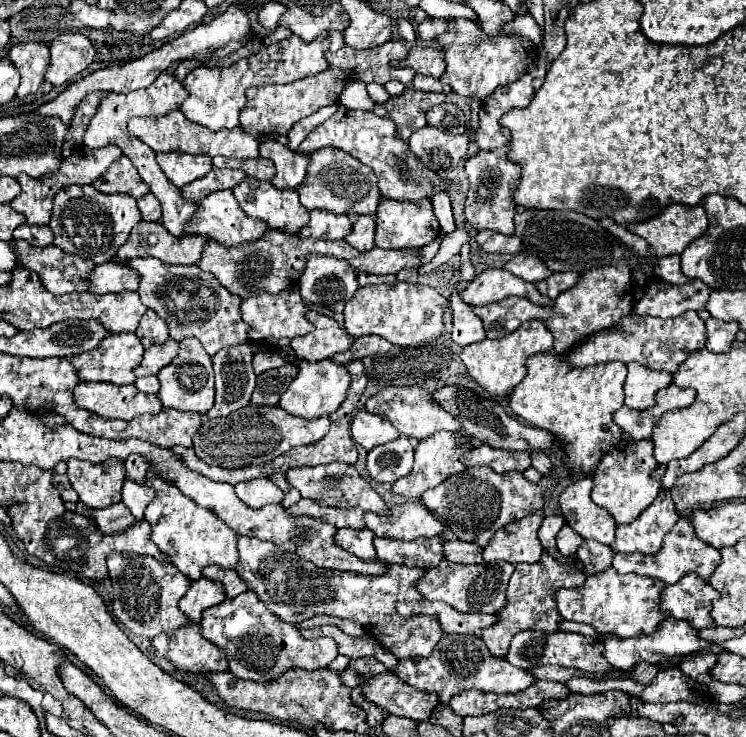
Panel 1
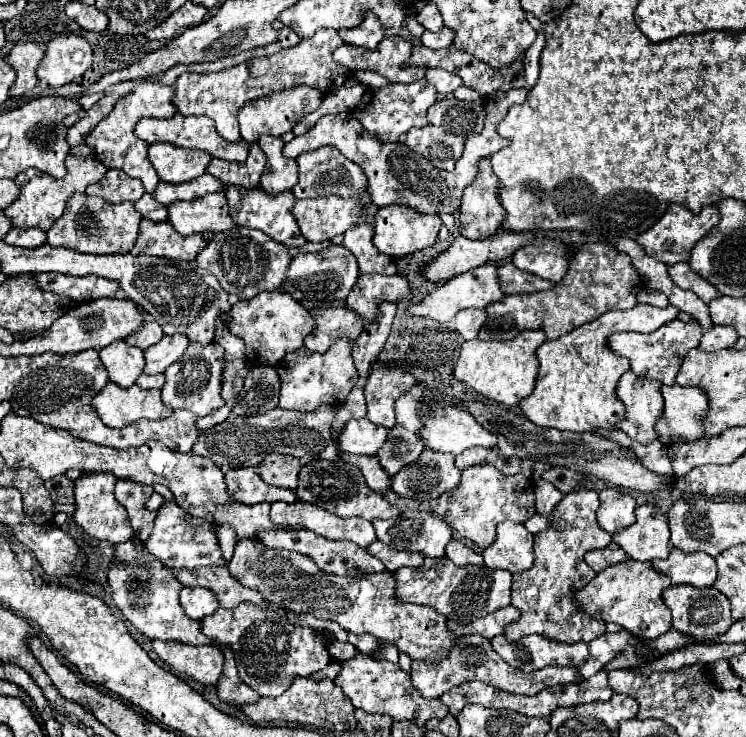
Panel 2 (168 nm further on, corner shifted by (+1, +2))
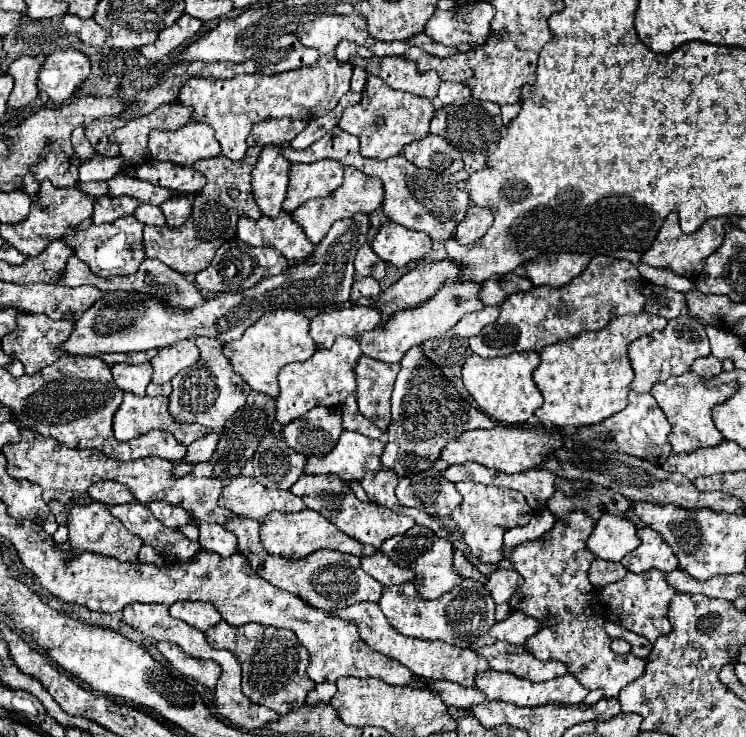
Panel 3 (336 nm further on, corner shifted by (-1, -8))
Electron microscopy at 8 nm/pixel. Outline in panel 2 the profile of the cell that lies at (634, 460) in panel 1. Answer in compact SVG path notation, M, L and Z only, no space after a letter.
M603 489L599 493L599 501L597 521L609 535L613 535L617 529L633 525L637 503L631 495L621 493L619 489Z

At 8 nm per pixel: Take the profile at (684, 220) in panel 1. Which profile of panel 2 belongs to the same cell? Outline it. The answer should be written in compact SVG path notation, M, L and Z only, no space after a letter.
M671 203L669 209L667 209L667 213L661 217L661 221L655 223L649 231L641 233L641 235L637 237L637 243L643 247L643 251L645 251L649 257L653 257L653 259L657 259L657 261L661 261L661 263L665 263L665 265L687 263L687 261L689 261L689 253L691 253L691 249L695 247L695 243L697 243L701 237L705 237L717 223L719 223L719 211L717 211L715 205L703 207L699 215L693 215L693 213L689 213L685 207L681 207L681 205L677 205L677 203Z

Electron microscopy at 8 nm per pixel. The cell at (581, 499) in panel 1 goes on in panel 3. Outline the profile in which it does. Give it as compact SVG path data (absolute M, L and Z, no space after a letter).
M571 511L557 519L543 537L515 547L511 561L525 583L509 599L509 607L531 613L537 621L555 619L555 623L541 623L543 627L525 641L525 649L531 655L541 661L563 661L569 665L569 673L575 673L587 689L603 689L605 697L619 697L623 687L643 675L647 661L631 653L619 655L609 647L613 639L603 629L601 607L595 603L595 587L587 575L595 559L587 547L593 527L595 521L585 511Z

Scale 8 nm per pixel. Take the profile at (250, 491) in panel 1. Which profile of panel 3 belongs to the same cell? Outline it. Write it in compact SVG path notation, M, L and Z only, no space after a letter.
M245 475L233 477L223 487L219 505L249 519L261 519L271 511L297 513L305 509L303 501L291 491L265 489L261 483L257 483L257 479Z

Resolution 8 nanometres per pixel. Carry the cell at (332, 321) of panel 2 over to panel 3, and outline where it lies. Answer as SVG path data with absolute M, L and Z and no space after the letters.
M345 307L331 313L321 313L311 319L311 337L319 349L329 349L335 337L353 337L375 329L381 323L381 315L373 307Z

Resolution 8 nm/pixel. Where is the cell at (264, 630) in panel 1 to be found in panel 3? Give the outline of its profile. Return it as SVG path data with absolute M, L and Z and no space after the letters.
M219 621L207 633L207 641L215 649L229 649L241 663L243 669L243 693L263 707L269 707L281 715L301 707L307 691L315 687L315 683L307 675L309 653L299 643L297 635L289 629L279 629L271 625L247 623L241 627L233 627L227 621Z

